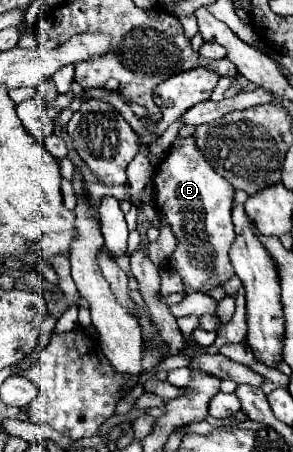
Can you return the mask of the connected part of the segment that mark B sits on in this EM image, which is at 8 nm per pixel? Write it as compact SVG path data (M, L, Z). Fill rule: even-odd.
M175 138L167 156L155 172L157 208L169 220L179 244L169 258L169 266L195 290L205 292L227 282L235 272L229 262L229 248L235 240L231 208L235 190L203 158L195 138Z

